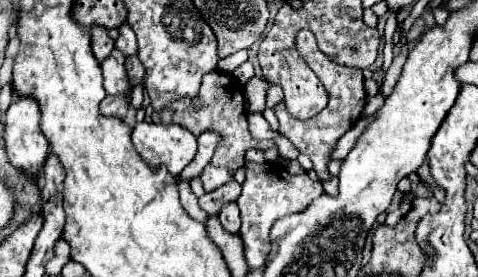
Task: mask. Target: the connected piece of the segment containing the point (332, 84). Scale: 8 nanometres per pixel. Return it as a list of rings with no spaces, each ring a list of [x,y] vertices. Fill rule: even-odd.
[[[302,29],[298,31],[296,35],[296,47],[298,47],[298,53],[300,57],[306,61],[306,65],[318,75],[320,83],[324,85],[326,93],[328,93],[328,105],[318,113],[314,115],[312,119],[306,119],[306,121],[300,121],[300,119],[294,119],[286,113],[286,105],[284,103],[278,103],[274,107],[274,113],[278,117],[278,131],[288,137],[294,147],[308,155],[314,163],[314,171],[316,175],[320,177],[320,181],[328,181],[330,179],[330,173],[326,169],[326,163],[330,161],[330,151],[332,147],[338,143],[338,139],[360,119],[360,111],[364,109],[364,103],[366,103],[366,93],[364,93],[364,77],[362,77],[362,71],[360,69],[352,69],[352,67],[346,67],[346,65],[338,65],[334,61],[330,61],[324,53],[318,51],[318,45],[316,38],[308,29]]]

